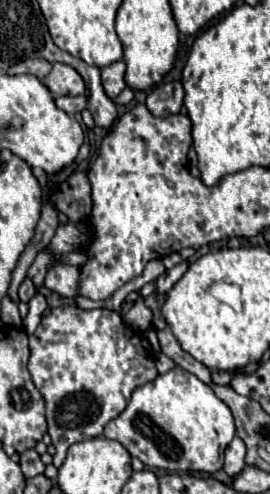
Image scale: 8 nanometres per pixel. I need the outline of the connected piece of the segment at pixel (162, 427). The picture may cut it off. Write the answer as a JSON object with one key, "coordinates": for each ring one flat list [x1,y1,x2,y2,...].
{"coordinates":[[173,368,167,374,159,374,151,384,139,386,133,392,133,398,127,404,127,408,105,426,103,436,119,440,127,448,127,452,139,458,145,466,163,468,177,474,187,472,215,474,223,468,225,450,235,436,235,422,231,410,213,394,211,386,207,386,205,382,201,382,197,376,193,376,183,368]]}

